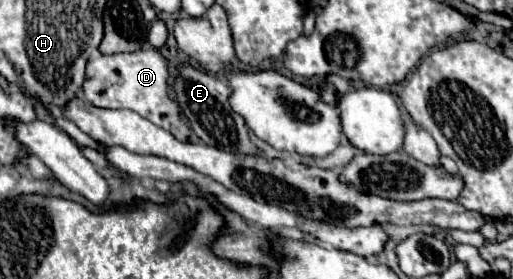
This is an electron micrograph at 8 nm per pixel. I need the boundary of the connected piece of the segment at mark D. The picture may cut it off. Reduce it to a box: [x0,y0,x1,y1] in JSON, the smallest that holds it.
[81,48,189,142]

